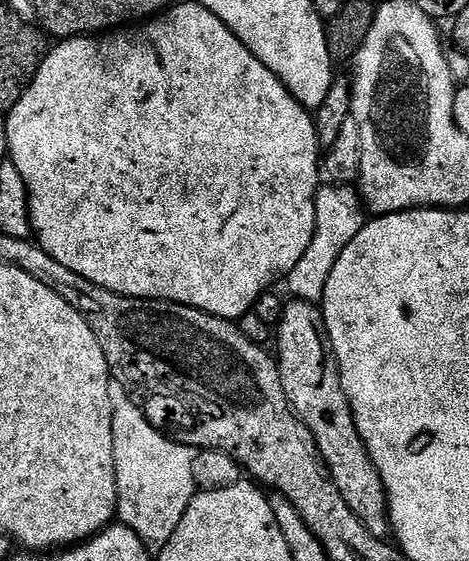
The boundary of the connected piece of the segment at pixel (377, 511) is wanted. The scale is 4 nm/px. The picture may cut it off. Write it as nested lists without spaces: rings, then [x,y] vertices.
[[[287,299],[276,325],[276,344],[277,340],[276,359],[284,394],[304,426],[308,426],[330,472],[330,479],[334,481],[336,490],[340,490],[340,498],[348,502],[348,510],[368,526],[373,536],[389,537],[392,529],[384,482],[360,438],[350,403],[342,389],[338,363],[321,307],[317,303]]]

